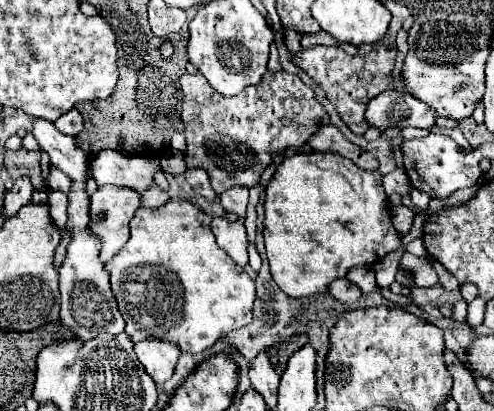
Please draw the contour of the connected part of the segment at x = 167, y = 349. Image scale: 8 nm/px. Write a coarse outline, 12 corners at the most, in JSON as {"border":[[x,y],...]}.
{"border":[[146,339],[134,345],[146,373],[164,383],[172,377],[180,347]]}

